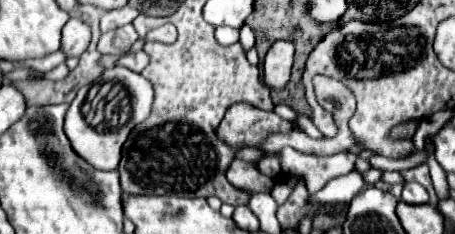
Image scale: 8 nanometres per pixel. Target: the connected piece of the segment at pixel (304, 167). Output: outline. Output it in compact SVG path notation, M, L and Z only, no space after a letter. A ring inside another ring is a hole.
M284 148L276 154L266 154L266 158L270 156L280 158L280 166L288 176L302 174L306 178L310 194L322 190L328 180L348 174L359 159L359 156L353 152L340 152L332 156L310 156L294 148Z

